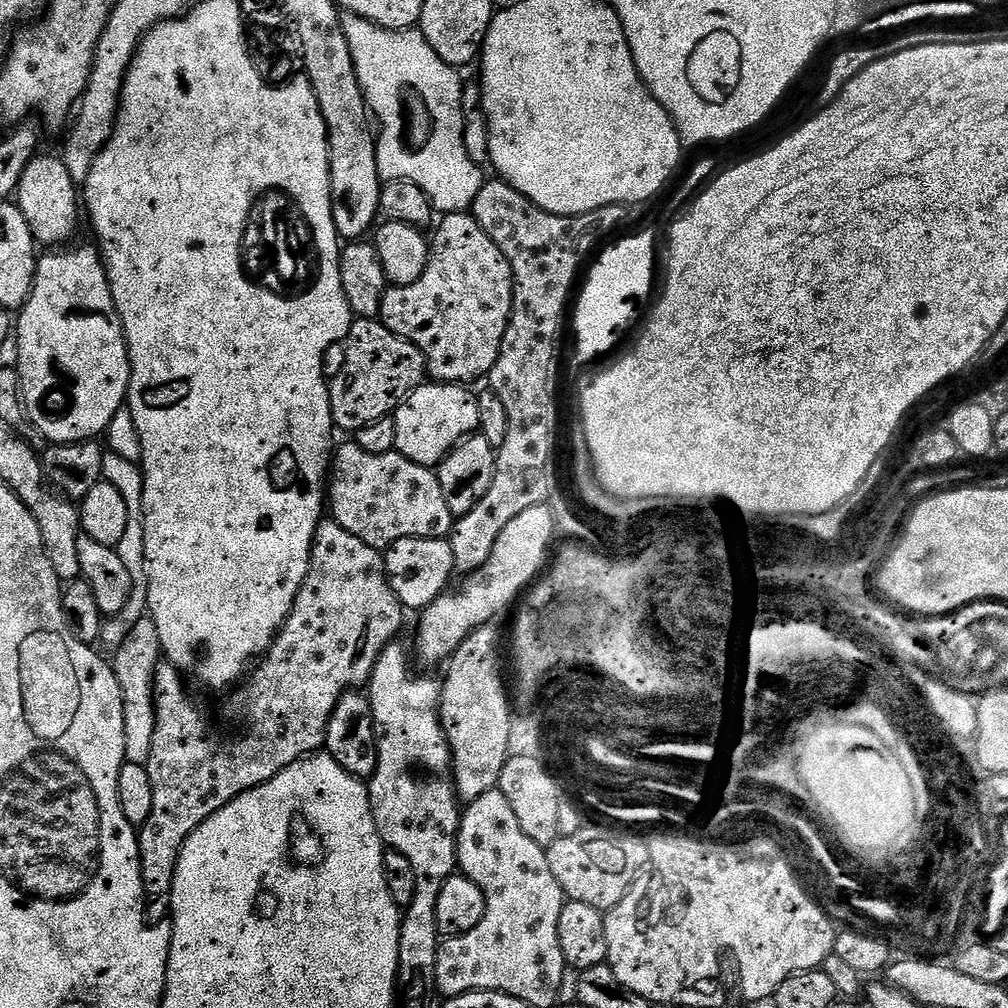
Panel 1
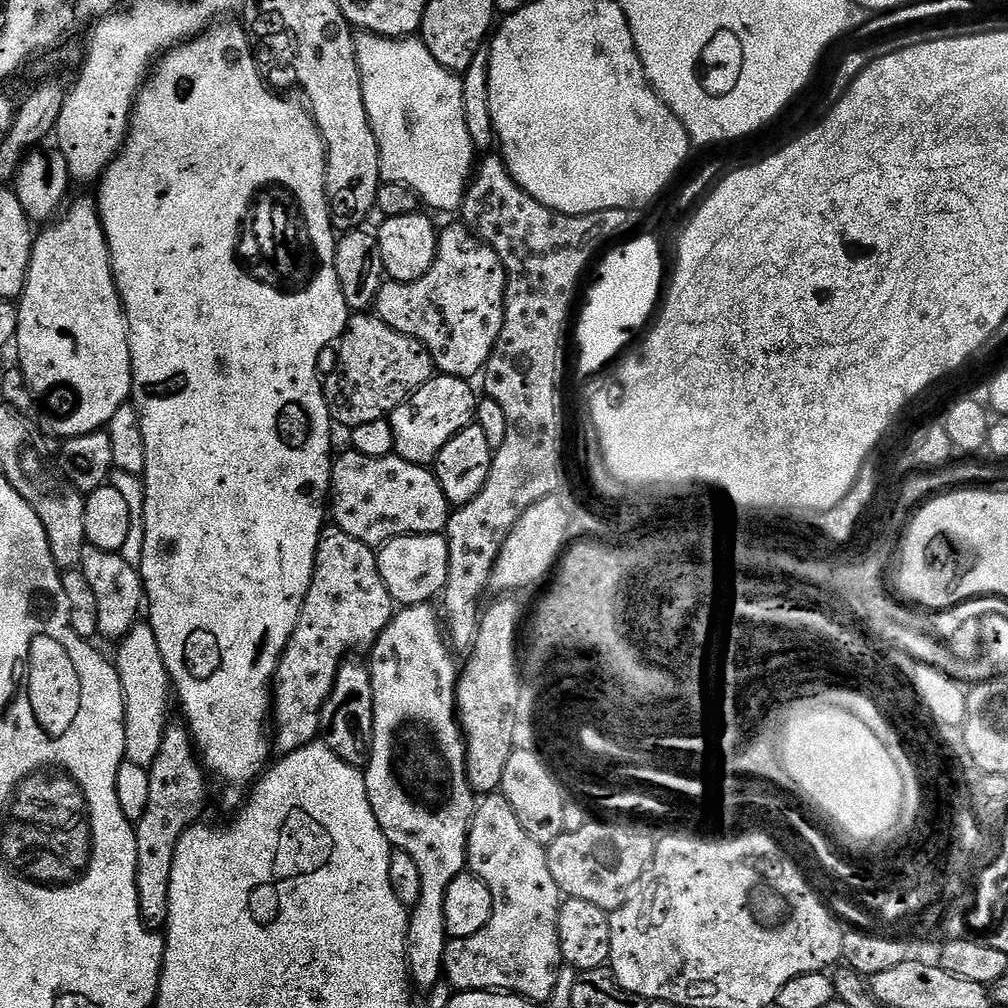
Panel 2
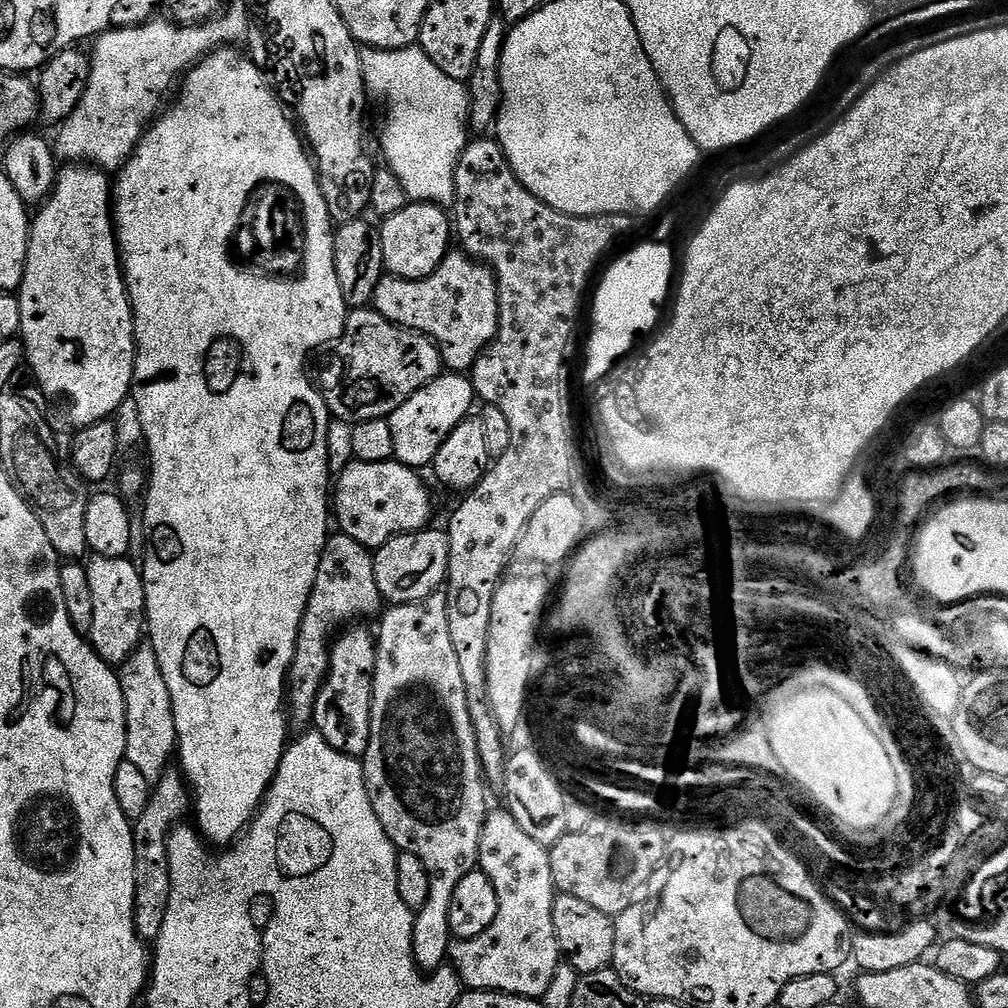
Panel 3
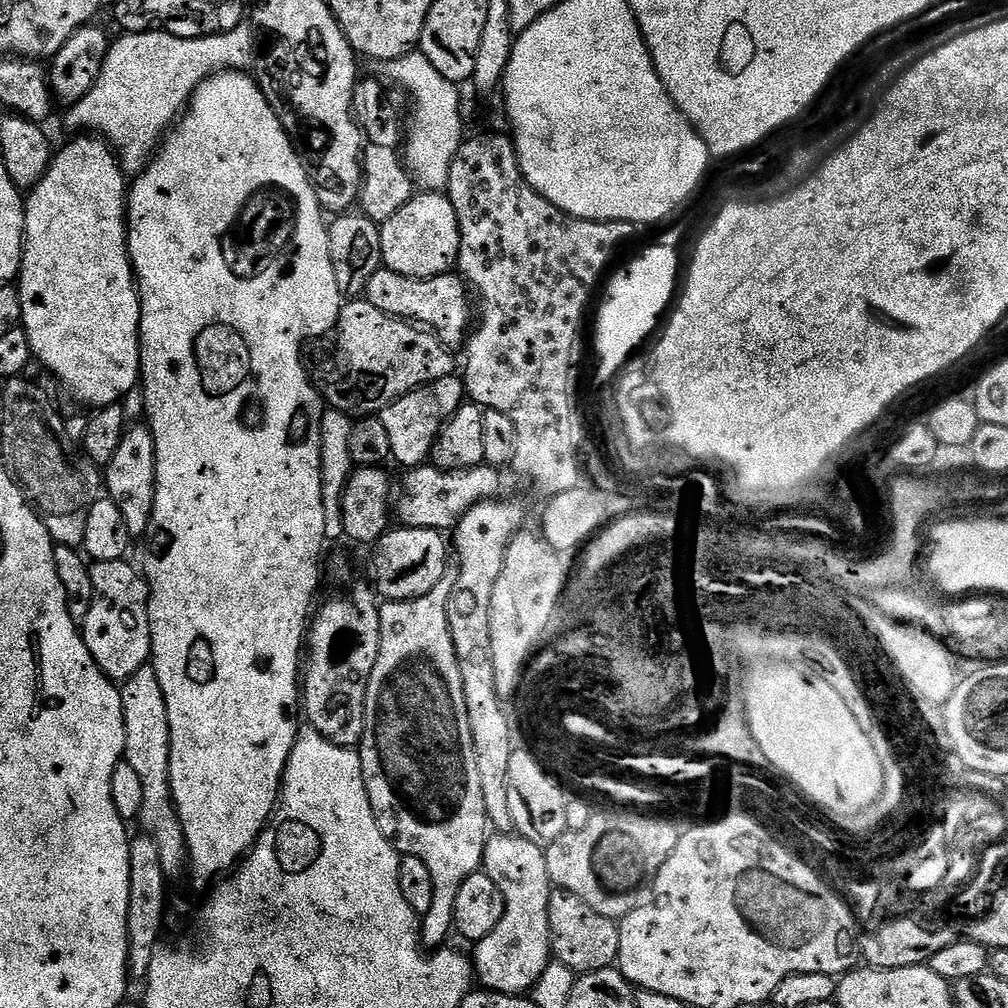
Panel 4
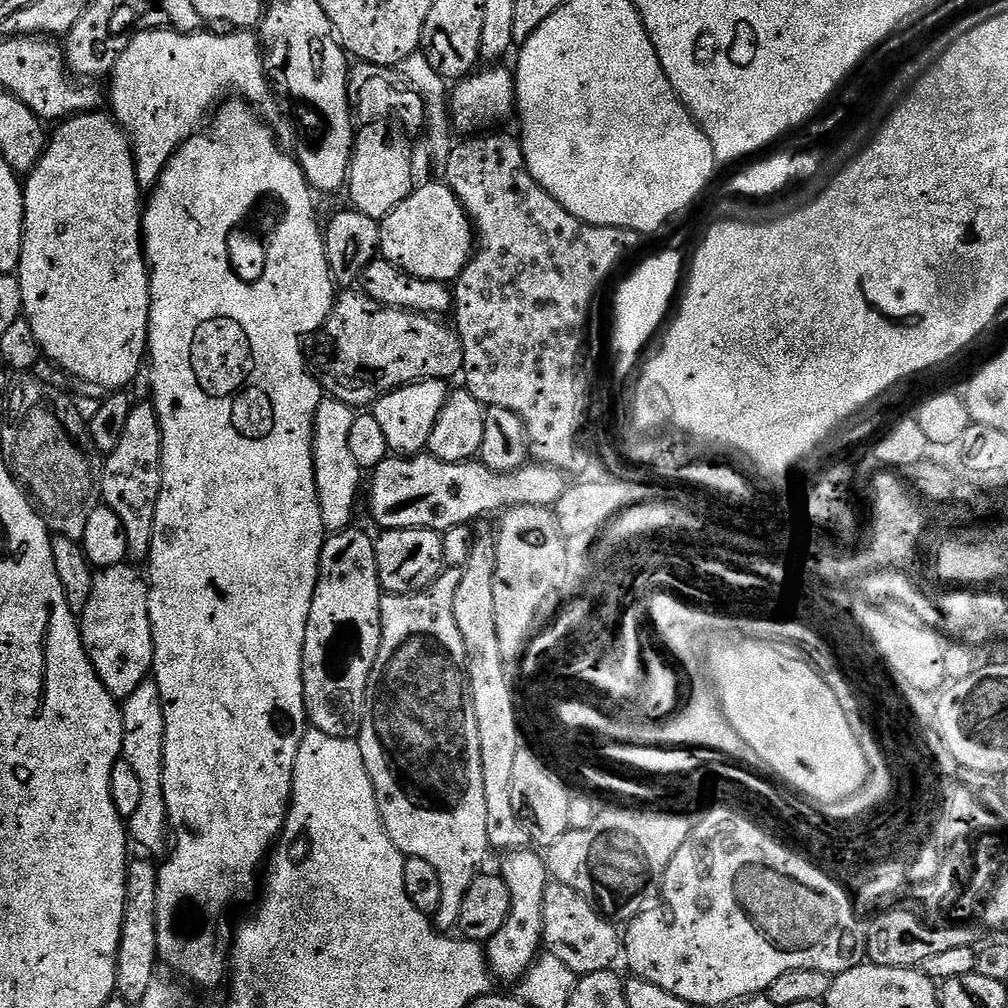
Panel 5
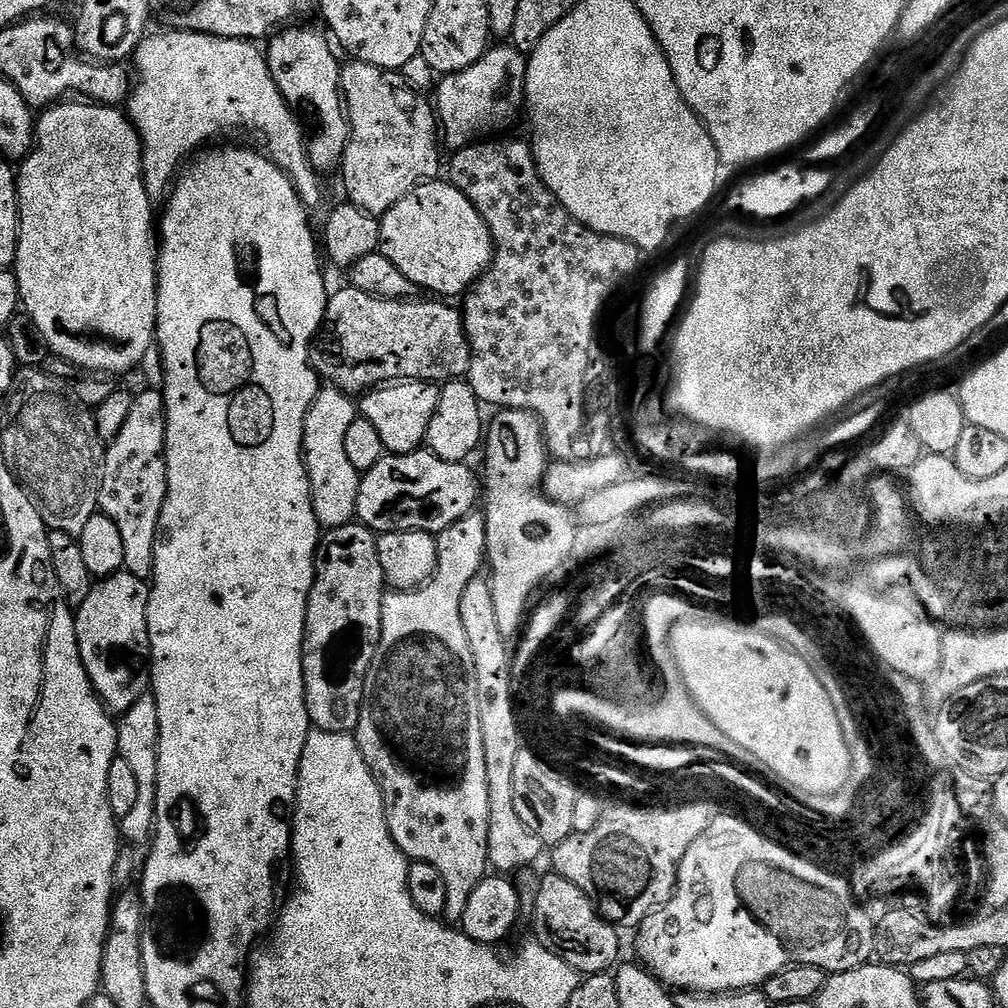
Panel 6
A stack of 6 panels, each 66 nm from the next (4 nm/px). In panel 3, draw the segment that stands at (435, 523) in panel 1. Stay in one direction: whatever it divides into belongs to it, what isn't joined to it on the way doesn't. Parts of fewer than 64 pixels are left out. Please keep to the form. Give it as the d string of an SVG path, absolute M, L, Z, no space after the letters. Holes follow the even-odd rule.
M353 458L334 480L334 520L340 523L339 531L370 550L380 548L395 536L425 531L432 520L432 492L420 476L423 475L417 469L395 458L386 462L362 462Z

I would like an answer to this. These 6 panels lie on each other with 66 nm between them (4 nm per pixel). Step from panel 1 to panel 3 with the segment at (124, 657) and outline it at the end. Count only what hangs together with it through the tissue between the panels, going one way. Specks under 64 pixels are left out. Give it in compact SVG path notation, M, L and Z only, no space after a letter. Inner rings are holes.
M141 643L130 654L125 664L119 665L118 675L126 702L126 750L124 759L134 762L142 774L153 782L166 770L164 760L174 754L176 727L174 706L170 702L170 690L166 690L166 678L162 678L162 666L158 666L158 654L151 643Z

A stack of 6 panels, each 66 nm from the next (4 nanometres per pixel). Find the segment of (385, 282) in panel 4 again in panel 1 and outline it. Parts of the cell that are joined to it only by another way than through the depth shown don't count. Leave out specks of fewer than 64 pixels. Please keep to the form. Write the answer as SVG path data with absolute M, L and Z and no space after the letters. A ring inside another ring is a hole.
M449 212L441 215L439 220L435 225L435 228L437 227L436 233L431 233L430 236L428 265L422 274L422 278L418 278L418 282L414 282L410 286L402 286L401 288L389 287L382 298L378 319L381 324L384 324L394 334L414 342L414 346L418 346L418 350L422 350L424 360L428 364L427 375L433 381L441 384L462 384L468 386L473 383L471 380L476 380L479 376L480 379L487 377L488 371L494 366L494 362L498 362L498 354L502 350L502 338L506 334L506 326L510 322L510 314L512 313L514 274L510 270L510 262L506 262L506 254L502 254L502 250L498 250L494 238L490 238L490 234L486 234L486 230L482 230L482 226L478 226L478 222L468 212Z

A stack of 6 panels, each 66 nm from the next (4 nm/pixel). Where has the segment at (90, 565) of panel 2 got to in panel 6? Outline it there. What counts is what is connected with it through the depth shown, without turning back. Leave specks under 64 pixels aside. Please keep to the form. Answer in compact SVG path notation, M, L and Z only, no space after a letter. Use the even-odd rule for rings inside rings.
M126 570L105 576L93 583L86 602L75 609L76 641L86 674L96 688L105 708L112 714L123 714L143 696L149 695L152 683L152 647L148 637L149 585Z

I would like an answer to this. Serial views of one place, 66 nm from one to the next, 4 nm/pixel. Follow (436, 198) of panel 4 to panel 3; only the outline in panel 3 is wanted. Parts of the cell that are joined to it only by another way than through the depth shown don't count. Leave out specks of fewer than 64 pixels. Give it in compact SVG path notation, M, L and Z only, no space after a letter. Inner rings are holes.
M408 202L397 213L383 217L382 224L378 228L382 258L385 269L391 275L403 280L425 280L448 257L448 243L454 240L454 224L441 205Z

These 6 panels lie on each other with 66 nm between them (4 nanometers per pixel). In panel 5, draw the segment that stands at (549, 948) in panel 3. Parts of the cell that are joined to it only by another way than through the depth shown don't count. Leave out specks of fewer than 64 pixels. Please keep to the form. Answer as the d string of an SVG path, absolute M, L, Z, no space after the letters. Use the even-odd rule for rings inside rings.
M526 847L505 852L501 859L504 861L498 868L498 875L506 882L506 890L510 890L510 914L502 925L502 930L498 930L498 934L486 942L488 966L497 981L523 980L542 952L542 898L545 897L550 877L545 857L532 851L531 847Z

